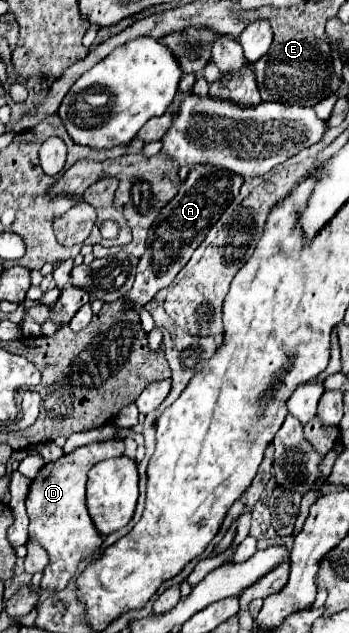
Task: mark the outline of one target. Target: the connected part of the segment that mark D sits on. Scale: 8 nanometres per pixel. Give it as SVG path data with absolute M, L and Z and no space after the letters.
M103 441L91 443L75 449L61 459L47 463L39 469L37 477L31 481L31 489L27 495L27 515L29 515L29 541L37 541L49 553L49 565L43 571L41 589L59 591L65 589L69 579L75 575L81 559L97 553L103 545L103 535L95 529L87 505L85 505L85 481L87 471L109 457L123 455L123 441Z

